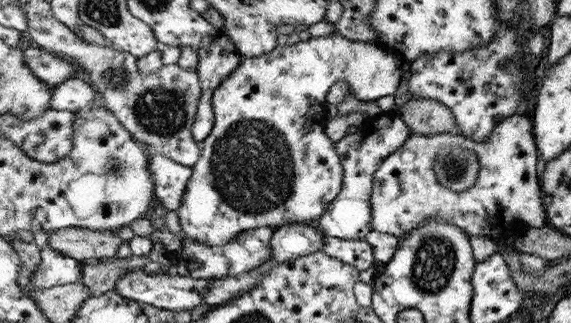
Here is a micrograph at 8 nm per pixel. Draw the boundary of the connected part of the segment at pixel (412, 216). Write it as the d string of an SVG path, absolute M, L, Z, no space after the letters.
M520 113L503 120L498 126L495 126L490 138L483 142L468 141L463 134L441 133L434 136L426 136L411 133L411 137L406 141L406 145L391 154L379 167L374 175L373 193L370 195L370 203L373 208L373 227L374 231L389 234L401 239L410 231L415 231L417 227L423 227L423 223L431 223L431 219L435 221L443 221L443 223L453 223L461 228L463 232L469 235L487 235L495 241L507 238L520 239L529 228L541 229L545 225L545 209L541 203L541 187L539 187L539 179L537 179L537 147L533 141L534 126L529 121L529 116Z

